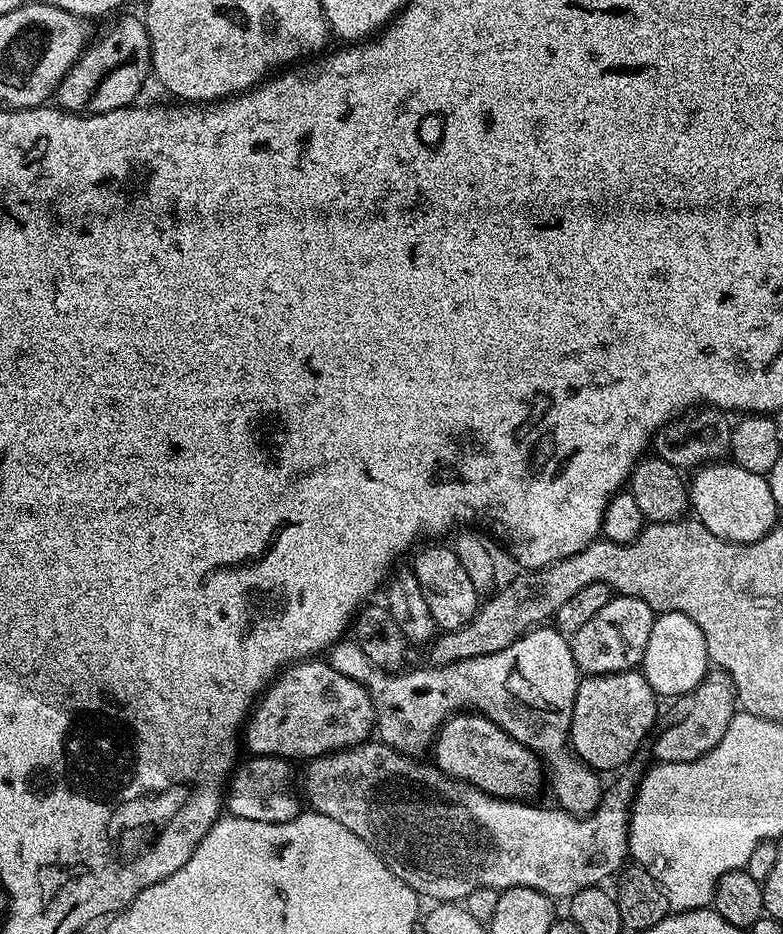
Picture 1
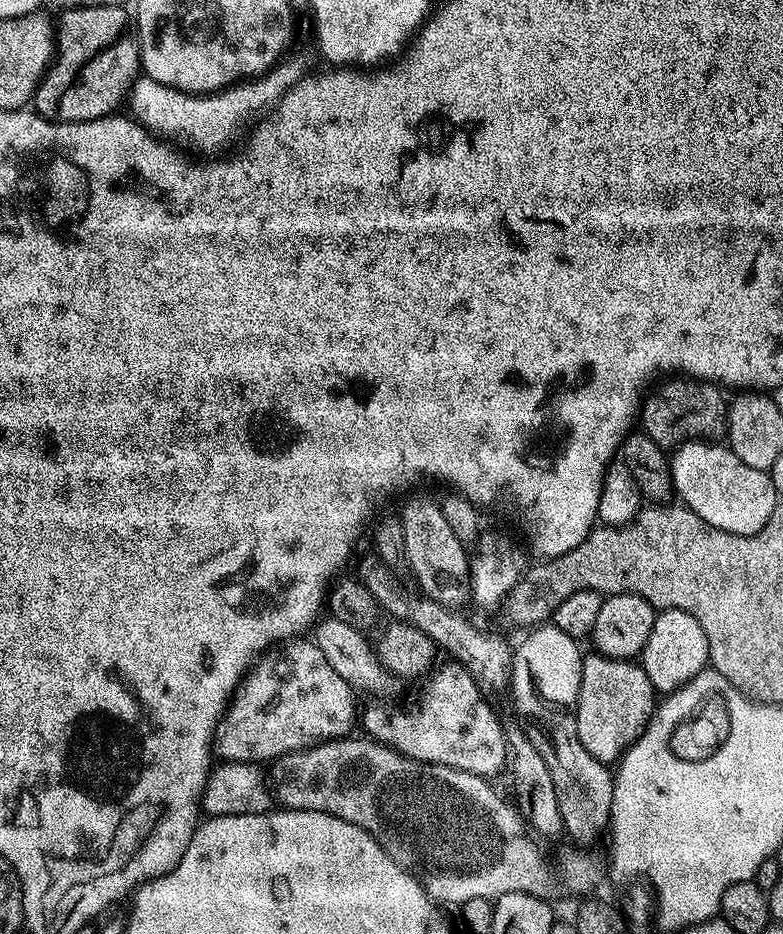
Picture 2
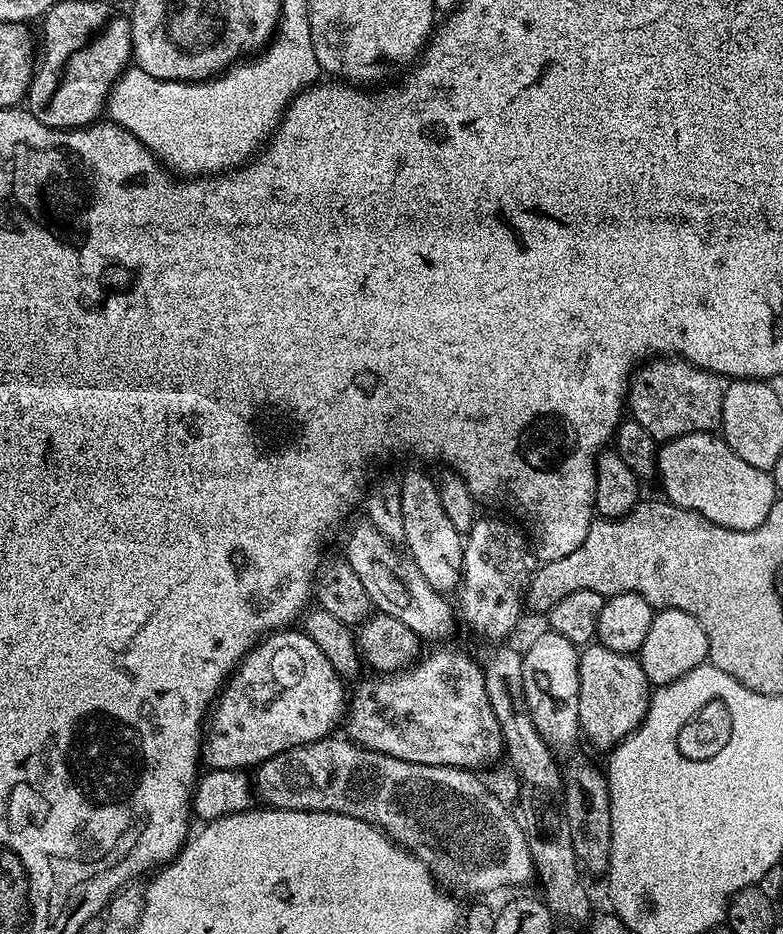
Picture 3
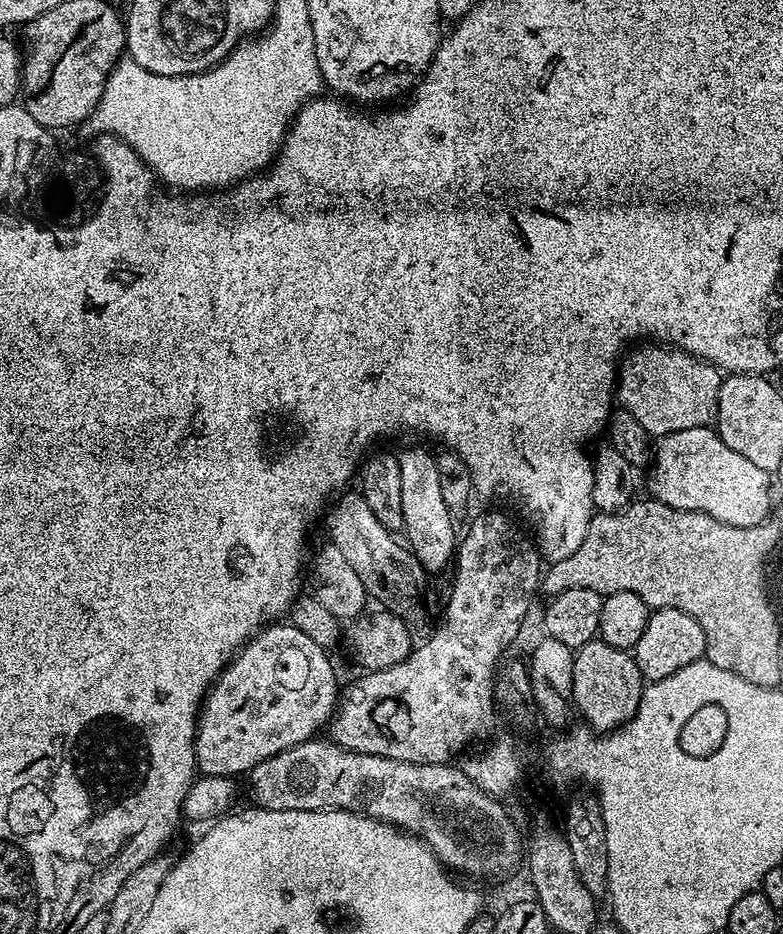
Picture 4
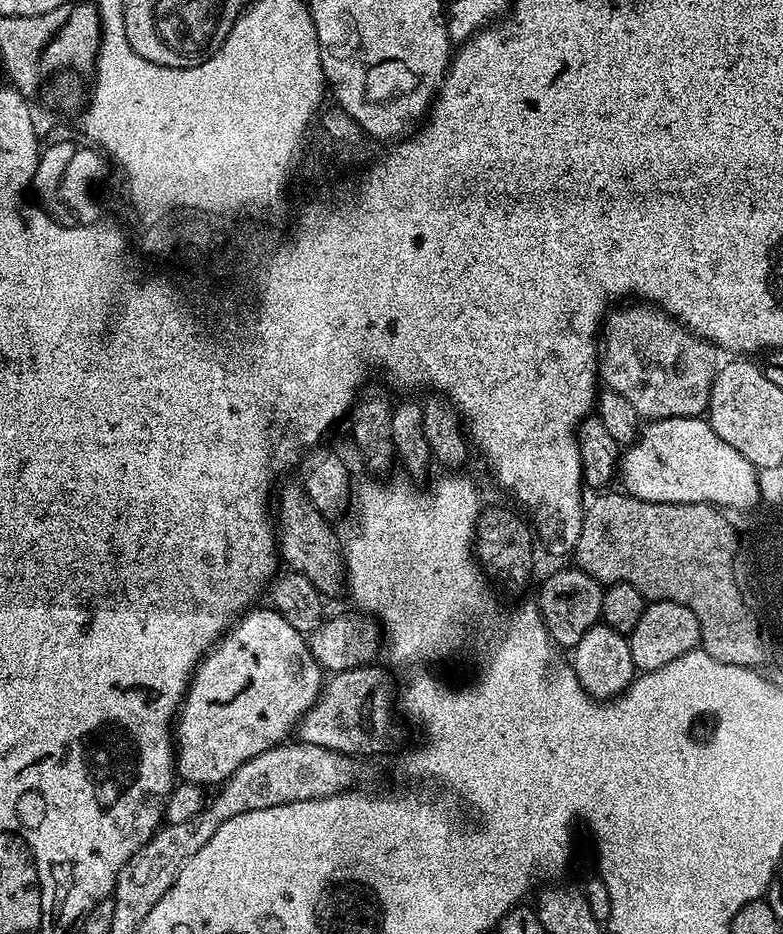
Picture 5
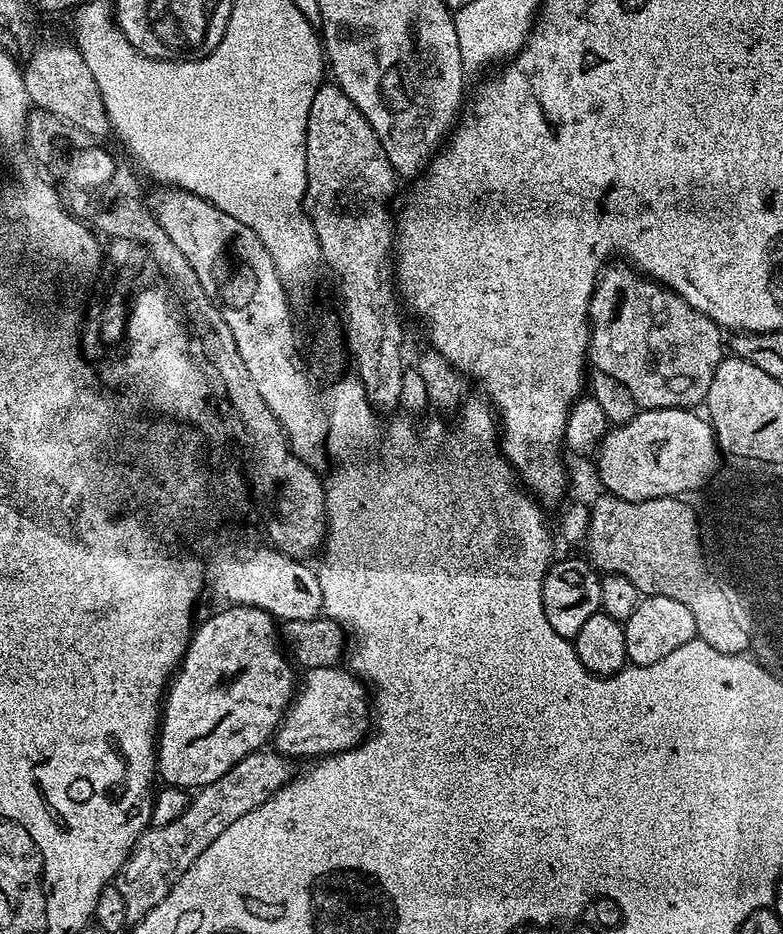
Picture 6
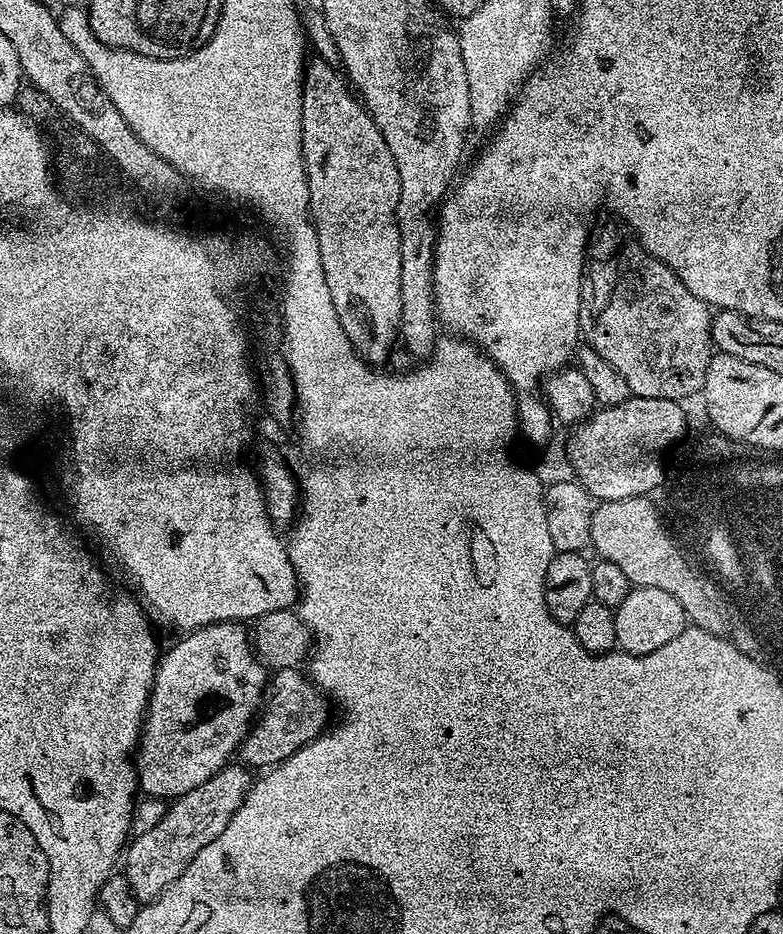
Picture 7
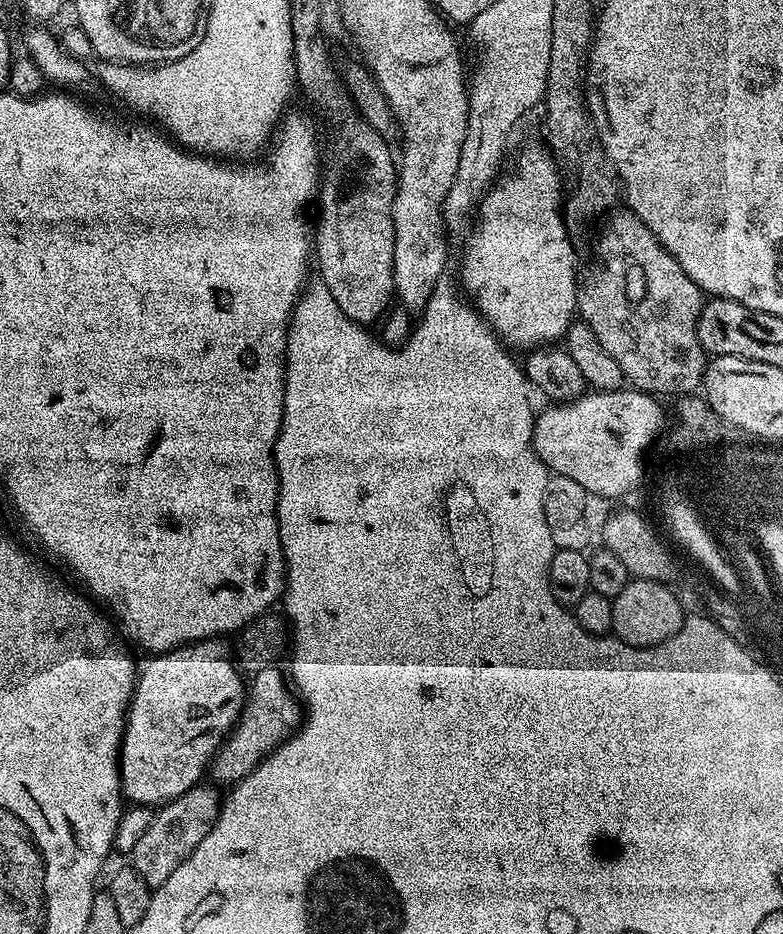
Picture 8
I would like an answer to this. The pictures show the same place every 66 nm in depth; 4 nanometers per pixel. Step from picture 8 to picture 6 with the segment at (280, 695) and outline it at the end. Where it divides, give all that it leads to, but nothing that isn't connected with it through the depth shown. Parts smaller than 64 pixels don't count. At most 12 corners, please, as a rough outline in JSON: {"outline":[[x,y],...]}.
{"outline":[[344,666],[309,668],[274,735],[281,756],[364,743],[370,692]]}

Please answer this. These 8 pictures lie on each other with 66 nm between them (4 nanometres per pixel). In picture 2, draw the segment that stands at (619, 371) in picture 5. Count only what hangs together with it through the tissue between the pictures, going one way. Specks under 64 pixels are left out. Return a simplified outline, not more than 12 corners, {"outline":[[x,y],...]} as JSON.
{"outline":[[674,378],[642,406],[642,431],[675,450],[727,433],[719,387]]}

